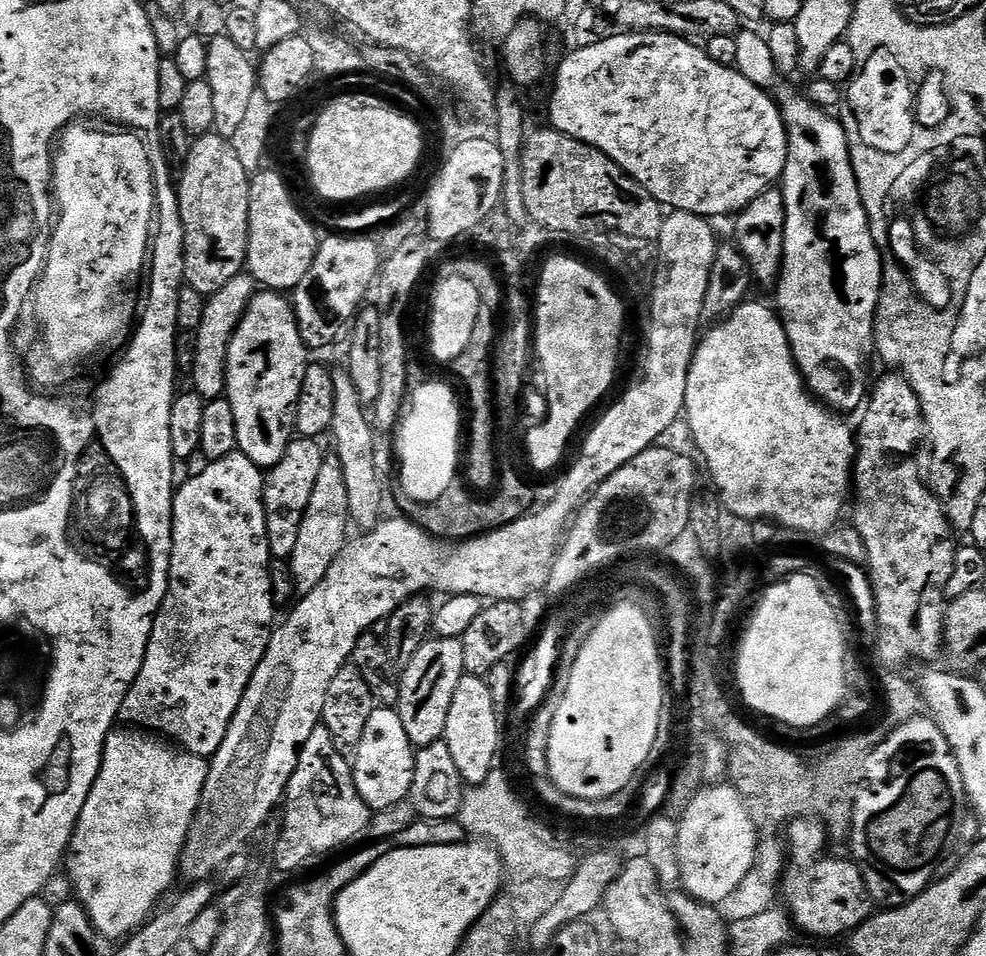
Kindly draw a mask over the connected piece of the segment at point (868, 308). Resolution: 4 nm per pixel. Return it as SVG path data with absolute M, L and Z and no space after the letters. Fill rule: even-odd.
M741 30L736 33L735 38L738 44L738 56L735 62L735 69L747 78L750 82L754 82L760 88L767 90L772 99L776 101L780 107L782 114L782 122L786 126L786 134L788 135L788 161L784 167L782 177L782 191L784 193L784 201L786 202L786 238L784 239L784 264L780 268L778 283L775 285L776 301L775 307L778 309L778 315L784 322L784 329L788 335L788 341L792 347L792 353L796 359L796 364L800 368L801 374L804 376L804 382L808 386L808 391L816 397L822 404L828 405L829 408L840 414L849 414L856 407L859 409L861 405L867 401L870 395L870 380L868 384L868 355L871 357L874 352L874 329L876 326L876 310L880 306L880 293L884 283L884 261L882 253L876 247L876 239L872 236L872 223L868 220L868 211L864 208L864 200L860 197L860 187L856 181L856 175L852 169L852 149L850 147L850 132L847 132L834 117L831 111L825 110L816 104L803 91L800 92L791 84L790 81L784 80L782 73L776 69L776 56L772 53L772 48L759 36L756 32L747 32Z

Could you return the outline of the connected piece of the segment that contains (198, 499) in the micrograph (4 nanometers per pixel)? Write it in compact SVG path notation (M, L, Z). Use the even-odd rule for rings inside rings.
M239 450L226 454L226 458L211 461L203 475L198 478L187 478L184 485L175 489L172 497L172 557L168 571L168 593L150 634L150 642L146 650L146 658L138 678L132 683L132 688L126 694L124 704L120 707L119 719L129 725L155 732L205 758L216 755L226 738L226 730L230 730L230 722L242 702L242 694L246 694L246 686L258 670L262 658L268 649L268 639L272 637L274 628L272 619L276 616L278 605L272 597L272 562L273 554L266 530L266 510L264 509L264 477L265 473L257 464L250 462L246 454Z

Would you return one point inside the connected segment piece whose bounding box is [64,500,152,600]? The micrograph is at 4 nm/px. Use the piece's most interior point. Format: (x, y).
(110, 550)

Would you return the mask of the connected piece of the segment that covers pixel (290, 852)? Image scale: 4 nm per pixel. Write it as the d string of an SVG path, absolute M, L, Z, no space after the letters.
M324 723L316 727L314 734L306 738L300 750L298 766L288 783L287 793L282 801L282 827L279 839L275 841L275 867L282 873L296 872L315 856L336 852L355 836L363 837L368 830L370 809L360 797L352 777L349 757L337 748L330 730Z

